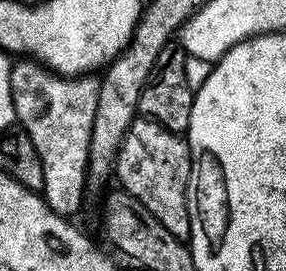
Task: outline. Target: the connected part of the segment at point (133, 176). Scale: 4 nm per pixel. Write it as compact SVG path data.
M136 119L129 127L122 140L122 146L118 148L118 161L114 165L116 181L128 195L132 195L176 239L189 242L190 240L190 216L188 215L188 183L190 182L190 146L185 136L168 131L160 123Z

